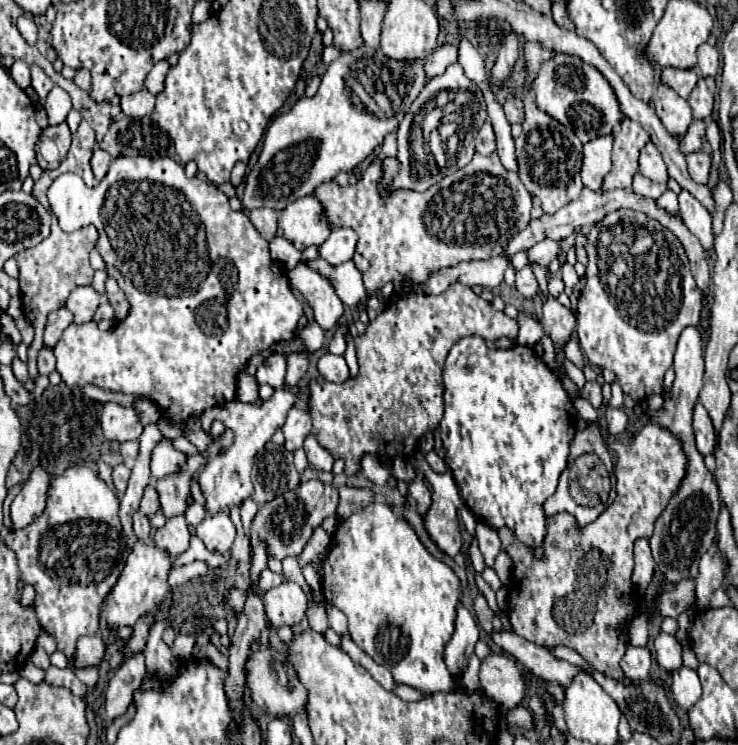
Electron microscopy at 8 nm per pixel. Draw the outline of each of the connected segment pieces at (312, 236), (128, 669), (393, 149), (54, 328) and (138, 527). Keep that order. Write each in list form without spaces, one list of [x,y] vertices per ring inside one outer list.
[[[303,196],[287,204],[279,216],[279,228],[297,250],[305,250],[307,246],[321,246],[331,234],[325,208],[315,196]]]
[[[133,654],[125,658],[125,662],[117,668],[113,678],[109,680],[109,688],[105,694],[105,710],[109,720],[125,714],[127,706],[133,702],[133,692],[143,682],[145,658],[143,654]]]
[[[387,134],[387,138],[383,140],[381,144],[381,152],[379,152],[379,160],[385,160],[385,158],[393,158],[397,154],[397,146],[395,146],[395,134]]]
[[[67,308],[55,310],[55,314],[51,314],[51,318],[47,318],[47,326],[45,326],[45,346],[53,348],[59,342],[63,330],[71,322],[73,322],[73,314]]]
[[[141,512],[133,514],[133,532],[139,540],[147,540],[151,534],[151,522],[147,516],[143,516]]]

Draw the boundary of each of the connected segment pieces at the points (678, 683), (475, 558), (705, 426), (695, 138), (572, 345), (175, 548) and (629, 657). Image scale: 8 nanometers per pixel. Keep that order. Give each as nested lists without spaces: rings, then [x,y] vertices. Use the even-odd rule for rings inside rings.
[[[677,668],[671,672],[673,676],[673,686],[671,686],[671,694],[675,698],[675,702],[683,708],[689,710],[699,698],[701,698],[701,682],[695,670],[691,668]]]
[[[473,537],[471,546],[469,547],[469,557],[474,570],[478,573],[482,573],[485,568],[485,563],[475,537]]]
[[[697,402],[695,412],[693,412],[693,432],[695,432],[695,442],[697,442],[697,450],[707,456],[713,454],[715,450],[715,428],[711,422],[711,416],[707,414],[705,406],[701,402]]]
[[[693,120],[685,134],[685,138],[681,140],[681,154],[691,154],[691,152],[699,152],[703,146],[703,138],[705,138],[705,120]]]
[[[575,334],[567,340],[567,344],[565,344],[565,356],[567,356],[567,360],[571,360],[575,366],[579,366],[579,368],[583,368],[583,352],[581,352],[581,346],[579,346],[579,342],[577,342],[577,338],[575,338]]]
[[[183,514],[169,518],[167,524],[155,532],[157,548],[167,550],[171,556],[183,554],[189,548],[189,540],[191,540],[191,534]]]
[[[627,646],[627,652],[621,660],[621,668],[629,680],[633,680],[633,682],[645,680],[649,676],[649,668],[651,668],[651,652],[647,648]]]

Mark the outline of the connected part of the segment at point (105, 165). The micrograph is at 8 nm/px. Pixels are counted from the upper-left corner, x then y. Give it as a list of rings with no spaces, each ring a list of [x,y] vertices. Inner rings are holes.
[[[97,148],[93,152],[93,158],[91,158],[91,168],[93,168],[93,174],[97,180],[105,178],[105,174],[109,172],[109,164],[111,164],[111,156],[105,150]]]

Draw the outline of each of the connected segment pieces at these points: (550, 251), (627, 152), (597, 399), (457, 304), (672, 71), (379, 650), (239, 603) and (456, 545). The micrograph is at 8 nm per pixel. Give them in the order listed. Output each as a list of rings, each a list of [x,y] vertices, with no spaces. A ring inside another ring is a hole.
[[[545,238],[545,240],[537,242],[531,250],[527,250],[527,254],[529,254],[529,262],[535,260],[537,264],[549,266],[551,260],[555,260],[555,258],[561,256],[561,244],[559,244],[557,240],[549,240],[549,238]]]
[[[625,118],[619,132],[613,136],[613,168],[607,174],[601,190],[631,188],[633,176],[639,170],[639,152],[647,142],[651,142],[651,136],[645,132],[645,128],[639,126],[639,122]]]
[[[587,382],[581,388],[581,396],[587,398],[593,404],[593,408],[599,408],[601,402],[603,402],[603,398],[601,398],[601,386],[597,382]]]
[[[451,284],[447,292],[439,296],[427,294],[407,294],[397,298],[387,310],[383,310],[369,326],[363,336],[355,338],[357,360],[359,360],[359,376],[353,382],[343,384],[327,384],[327,382],[311,382],[311,418],[313,418],[313,434],[319,438],[321,446],[327,446],[335,458],[345,458],[345,474],[359,472],[359,458],[365,452],[377,454],[387,460],[391,456],[409,456],[419,436],[431,432],[439,426],[443,416],[443,362],[447,358],[447,350],[465,336],[481,336],[483,340],[497,340],[507,336],[516,341],[518,324],[503,312],[497,312],[489,302],[477,296],[469,286]]]
[[[663,68],[663,72],[661,72],[661,80],[667,82],[683,98],[691,96],[691,92],[695,90],[699,78],[701,76],[699,76],[697,68],[687,68],[687,70],[681,70],[681,68]]]
[[[373,502],[347,520],[341,520],[333,534],[331,552],[323,562],[323,594],[329,604],[345,612],[353,642],[377,664],[389,666],[397,684],[407,684],[425,692],[457,690],[443,662],[443,648],[455,630],[455,612],[463,594],[461,580],[445,562],[427,552],[409,522],[395,516],[389,504]]]
[[[231,590],[231,592],[229,592],[229,596],[227,596],[227,604],[229,604],[233,610],[241,612],[241,610],[243,610],[243,604],[245,604],[245,598],[247,598],[247,594],[249,594],[249,590],[245,590],[245,592],[241,592],[241,590]]]
[[[433,470],[425,472],[431,488],[433,502],[425,514],[425,528],[433,542],[449,556],[455,556],[461,550],[461,530],[457,520],[457,510],[463,504],[459,488],[451,472],[437,474]]]

